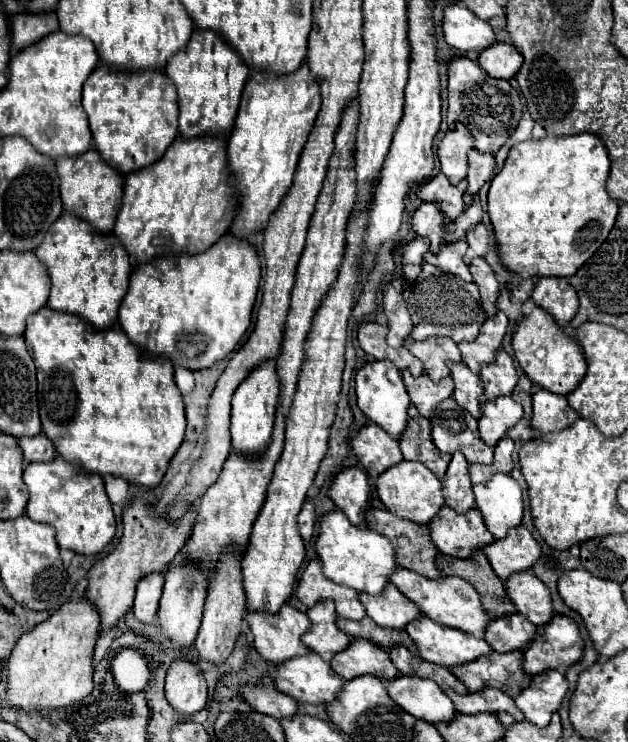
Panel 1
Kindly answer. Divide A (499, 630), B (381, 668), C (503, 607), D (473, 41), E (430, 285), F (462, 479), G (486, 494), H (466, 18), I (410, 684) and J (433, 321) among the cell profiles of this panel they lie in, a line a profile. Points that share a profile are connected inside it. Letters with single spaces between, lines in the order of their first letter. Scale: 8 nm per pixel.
A
B
C
D H
E J
F
G
I

